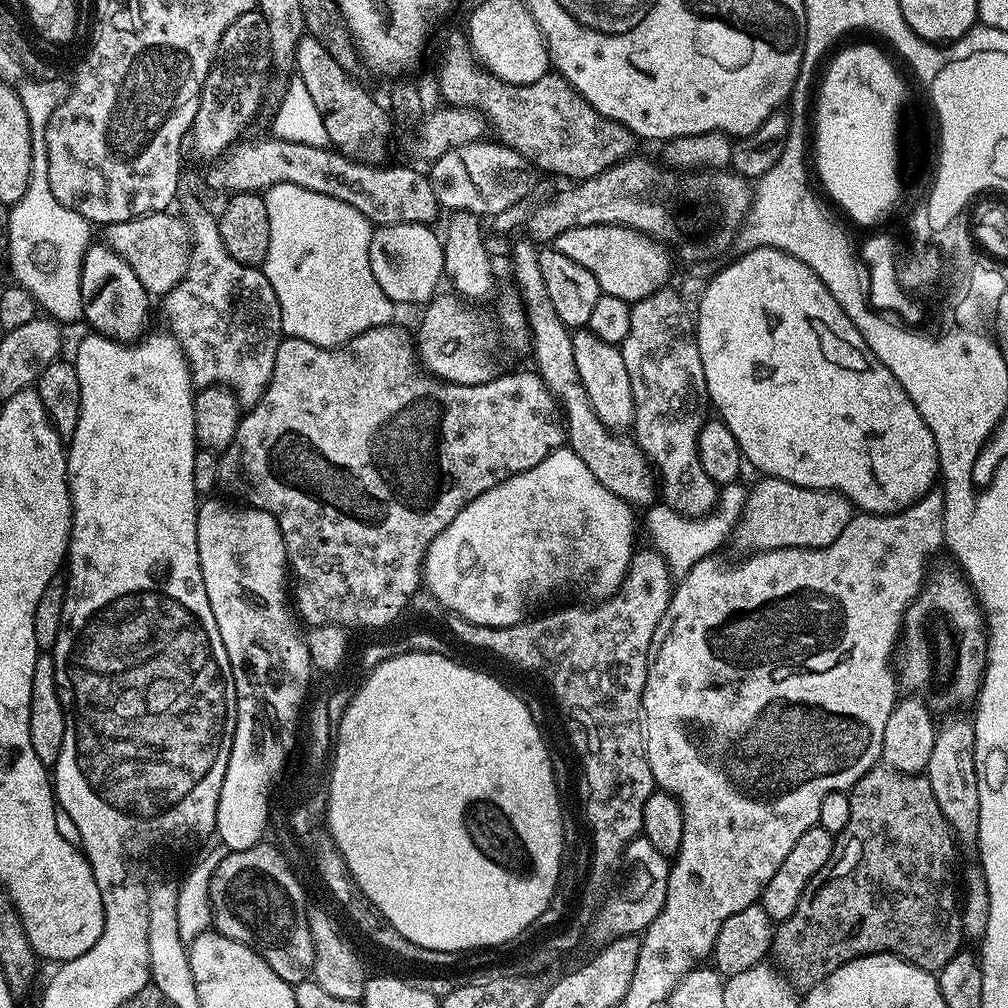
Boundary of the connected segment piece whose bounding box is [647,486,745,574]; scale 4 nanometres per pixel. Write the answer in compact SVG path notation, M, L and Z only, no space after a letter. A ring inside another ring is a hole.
M736 486L729 487L721 495L716 510L706 516L693 518L676 512L663 502L656 502L647 509L648 530L652 534L654 546L657 551L664 555L669 567L675 573L683 574L692 569L695 564L702 562L702 558L711 556L721 551L724 544L724 531L727 528L735 529L741 519L745 501L740 498L740 492ZM729 491L729 492L728 492Z

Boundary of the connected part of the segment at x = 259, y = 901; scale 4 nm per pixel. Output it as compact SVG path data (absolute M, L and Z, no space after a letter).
M269 842L255 844L252 848L228 852L214 870L210 882L210 902L212 903L212 923L215 931L226 938L234 938L249 944L260 953L260 957L287 984L297 985L312 976L314 966L314 942L308 925L309 905L304 904L304 888L296 881L294 873L288 869L284 856Z

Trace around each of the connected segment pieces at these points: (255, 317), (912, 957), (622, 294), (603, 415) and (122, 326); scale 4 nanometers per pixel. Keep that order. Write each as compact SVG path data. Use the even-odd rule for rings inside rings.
M181 191L178 200L181 205L184 203L183 215L192 238L192 258L182 282L178 282L178 286L174 286L174 290L163 297L164 316L168 319L167 331L180 344L184 357L188 359L192 383L197 389L222 384L236 395L241 405L251 406L258 402L266 390L274 370L274 354L278 354L282 339L278 298L260 268L248 268L242 262L230 258L230 250L226 250L222 242L217 217L213 213L211 216L200 205L194 193Z
M880 762L869 772L862 774L862 778L858 778L858 782L848 792L848 801L850 802L850 822L846 822L844 829L835 837L832 859L826 866L822 866L822 870L818 870L818 874L814 874L814 878L810 878L806 890L802 890L802 898L798 898L798 906L794 906L794 914L790 914L790 918L779 921L774 928L771 955L776 956L775 963L800 990L810 989L818 982L822 982L830 974L834 974L838 966L846 962L857 960L859 956L875 956L878 952L889 952L891 956L901 956L906 962L936 974L942 966L946 966L946 962L950 962L950 958L954 958L956 952L961 951L960 940L965 939L960 856L956 853L958 836L947 818L943 816L942 810L939 809L938 800L934 796L934 791L931 790L927 775L903 772Z
M599 224L598 226L582 226L574 230L566 230L558 234L554 241L554 247L558 254L564 254L573 262L578 262L585 270L590 270L594 278L598 278L598 286L601 293L614 298L622 298L629 302L635 302L654 293L659 288L665 287L669 283L668 275L672 272L672 260L669 249L659 241L652 240L648 236L643 236L640 232L635 232L632 228L623 228L617 224Z
M576 330L572 332L574 346L574 366L578 366L580 385L590 398L594 414L613 434L623 433L632 428L634 418L634 394L630 390L630 374L626 374L626 362L622 362L619 347L610 342L602 342L593 332Z
M89 243L84 251L84 264L80 270L84 320L93 333L108 336L111 340L134 342L145 335L144 323L148 320L148 291L138 282L138 274L107 243Z

